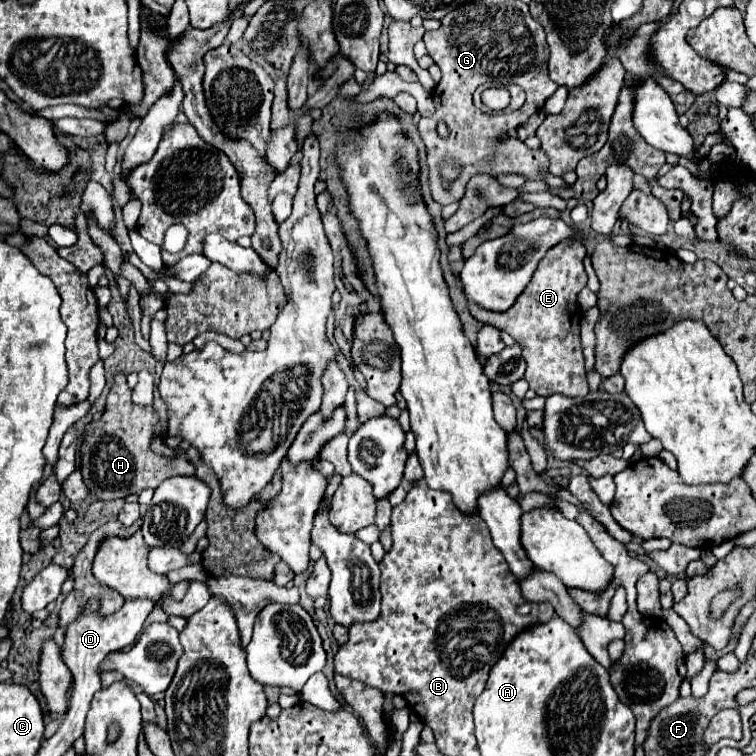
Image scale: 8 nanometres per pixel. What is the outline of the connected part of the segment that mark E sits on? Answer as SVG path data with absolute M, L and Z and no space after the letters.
M567 239L549 249L537 267L537 279L531 279L525 291L517 297L513 307L507 311L489 313L479 305L469 303L469 311L475 319L491 323L493 327L507 331L521 347L523 359L527 361L525 379L529 387L543 397L561 393L565 397L585 397L587 377L583 369L583 353L579 341L579 321L581 309L577 315L577 293L587 285L587 273L583 267L585 247Z

